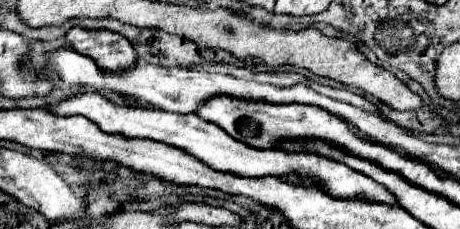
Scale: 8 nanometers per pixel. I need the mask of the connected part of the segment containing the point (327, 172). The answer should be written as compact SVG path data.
M81 93L73 99L61 101L55 107L47 107L55 115L83 115L91 119L93 123L99 125L101 131L105 133L117 133L123 137L137 137L137 139L151 139L159 141L171 147L177 147L195 159L203 161L215 171L223 173L233 173L239 177L285 177L285 175L303 175L303 179L319 179L323 187L327 185L327 195L337 197L337 199L351 199L351 195L371 195L375 203L387 203L387 205L399 205L397 197L385 189L381 183L375 183L367 175L361 175L353 171L351 167L343 163L335 163L333 159L323 159L321 155L291 155L289 151L279 151L279 149L255 149L247 147L245 143L235 141L227 133L221 131L211 121L199 119L195 113L169 113L169 111L159 111L159 109L141 109L141 107L117 107L111 101L107 101L99 93Z

